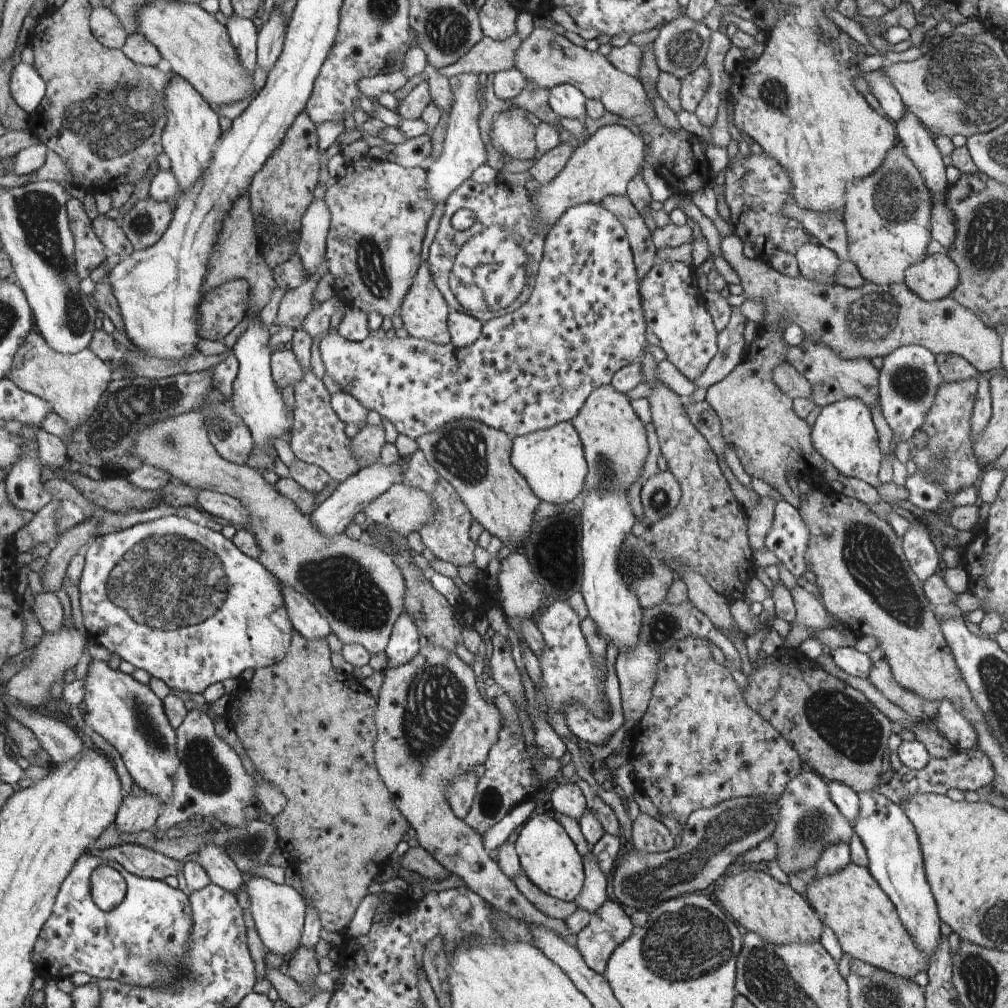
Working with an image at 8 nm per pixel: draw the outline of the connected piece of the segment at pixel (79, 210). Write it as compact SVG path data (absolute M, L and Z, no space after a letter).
M71 198L67 203L67 214L75 236L75 262L81 278L88 278L108 258L107 248L95 234L94 222L88 218L83 203Z

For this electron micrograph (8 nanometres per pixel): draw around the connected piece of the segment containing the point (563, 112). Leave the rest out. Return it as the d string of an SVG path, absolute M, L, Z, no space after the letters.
M570 84L557 85L549 90L549 104L560 117L584 119L586 117L585 95Z

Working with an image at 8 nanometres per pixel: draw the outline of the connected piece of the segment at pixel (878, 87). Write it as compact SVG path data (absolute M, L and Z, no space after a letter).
M883 68L863 74L872 87L871 94L877 98L884 116L893 124L898 123L905 114L905 105L891 81L883 74Z

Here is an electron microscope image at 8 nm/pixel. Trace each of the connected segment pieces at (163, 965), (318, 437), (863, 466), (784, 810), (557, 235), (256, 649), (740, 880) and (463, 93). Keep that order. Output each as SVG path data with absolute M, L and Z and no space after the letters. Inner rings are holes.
M88 850L88 852L83 853L75 863L75 866L72 868L71 873L67 877L66 881L63 883L62 889L59 891L58 897L55 899L54 913L51 917L48 918L46 925L44 926L44 934L39 934L40 942L36 942L36 954L32 954L31 958L36 958L36 969L40 970L40 976L44 980L60 980L64 978L70 978L76 972L86 973L92 978L98 979L113 979L118 983L135 985L138 987L161 987L166 983L175 983L177 978L180 975L184 974L184 970L187 970L188 964L187 959L185 958L185 952L187 951L188 942L191 941L191 929L194 925L194 916L191 912L191 902L190 898L184 894L184 892L179 889L174 889L165 884L160 880L153 880L145 877L138 877L137 875L132 875L128 873L120 864L117 864L113 861L108 861L102 859L100 856L94 855ZM109 865L113 867L117 872L120 872L120 875L123 876L125 884L127 885L127 894L126 897L122 900L121 904L118 904L113 910L102 911L100 908L95 906L95 903L92 901L92 896L90 895L90 878L92 872L96 870L98 866Z
M301 328L294 332L292 352L305 370L300 383L294 386L295 412L292 415L292 426L289 430L291 449L296 458L307 464L321 467L332 481L340 484L359 473L360 466L351 454L351 440L345 434L345 423L338 418L331 408L331 395L326 390L322 380L312 371L310 358L313 338Z
M843 399L823 407L812 428L812 445L824 461L830 462L843 476L858 478L872 487L882 484L878 480L882 464L878 432L874 426L871 408L861 399Z
M805 767L779 798L779 820L771 838L777 843L776 862L788 875L815 867L820 854L828 846L840 842L849 844L854 830L829 797L829 782Z
M595 203L577 205L569 209L546 234L543 254L543 261L539 263L539 274L531 298L528 298L528 301L518 310L488 320L483 327L483 337L474 345L459 348L450 343L440 345L415 337L397 338L394 336L394 338L385 337L380 340L371 335L362 341L348 341L339 334L328 334L322 338L318 346L326 375L337 382L342 391L356 398L366 411L375 411L380 417L388 419L399 434L408 436L414 441L423 437L424 434L435 432L440 426L447 425L452 420L459 419L478 419L479 422L486 423L488 427L506 431L512 440L521 435L536 433L538 430L552 429L562 422L571 422L583 409L584 402L591 397L591 394L600 386L611 384L614 374L634 363L634 360L641 356L642 348L646 346L645 315L642 314L643 304L640 304L641 292L638 292L639 276L636 276L637 271L634 270L635 262L632 262L630 238L628 238L626 228L611 211Z
M169 515L157 520L136 524L135 526L98 535L88 543L85 556L85 566L79 581L80 607L84 626L91 642L101 645L112 654L117 654L122 660L129 662L136 669L144 669L151 677L162 680L169 688L180 692L192 694L204 693L211 685L223 683L226 679L240 679L242 672L253 668L271 666L280 663L287 657L291 647L291 634L295 632L287 614L286 604L283 600L280 580L276 579L258 559L243 554L234 542L226 540L221 532L216 532L204 523L196 523L191 519L177 515Z
M754 868L734 872L725 876L724 882L716 886L713 893L717 902L732 914L732 918L747 931L757 933L768 943L788 945L792 942L820 942L823 923L807 900L790 885L782 884L770 874Z
M465 73L453 76L448 80L453 93L453 104L447 114L450 120L445 132L441 154L428 170L428 193L434 205L440 204L440 202L446 203L454 190L463 182L468 181L468 178L471 178L480 166L486 164L487 148L484 148L480 130L478 130L478 114L481 109L480 102L476 98L478 81L484 81L484 78Z

